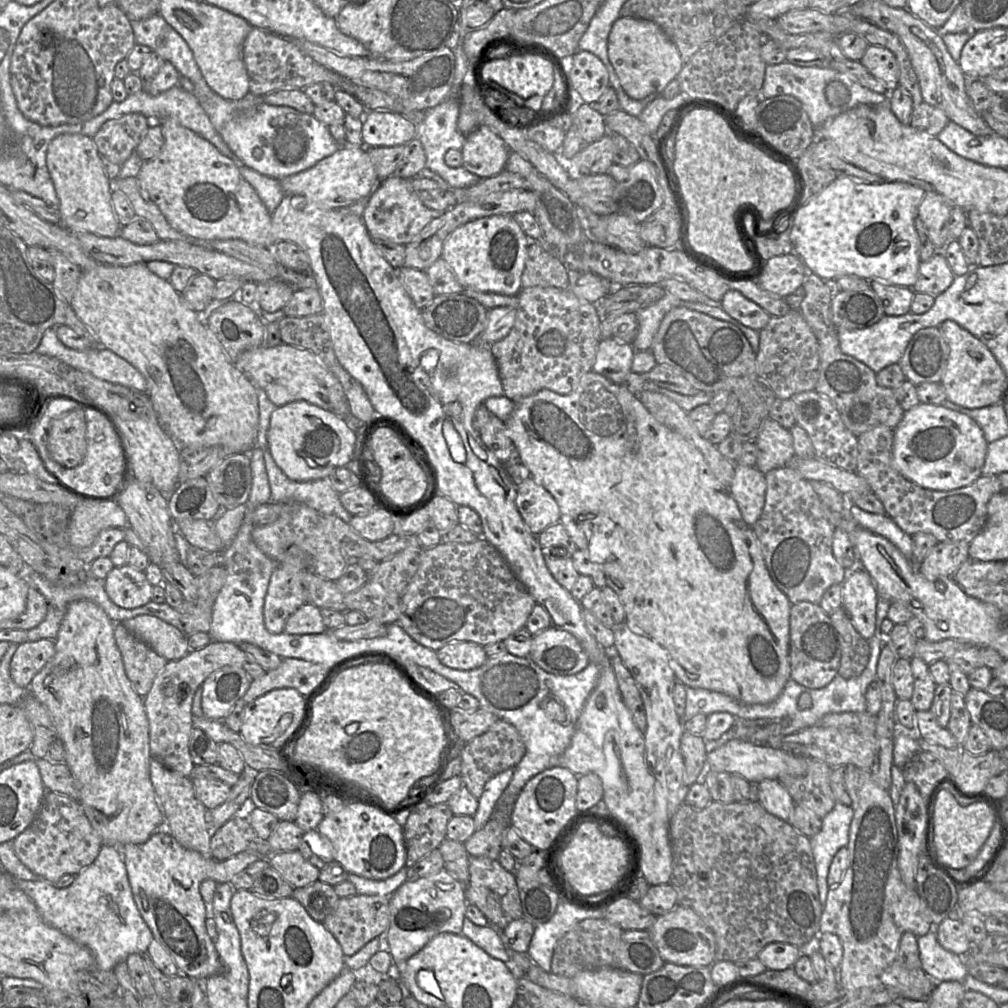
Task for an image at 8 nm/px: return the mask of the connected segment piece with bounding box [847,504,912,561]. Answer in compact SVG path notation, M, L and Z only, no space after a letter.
M853 504L847 505L847 511L858 525L889 540L911 561L912 537L905 533L890 517L886 514L866 512Z

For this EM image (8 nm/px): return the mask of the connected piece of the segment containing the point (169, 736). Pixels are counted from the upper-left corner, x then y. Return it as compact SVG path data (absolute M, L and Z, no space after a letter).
M211 641L203 648L190 650L183 658L168 661L155 677L152 687L143 697L149 722L151 757L170 770L190 777L195 767L189 753L189 739L193 729L192 703L197 689L214 671L224 666L240 666L253 679L265 673L255 659L230 642Z

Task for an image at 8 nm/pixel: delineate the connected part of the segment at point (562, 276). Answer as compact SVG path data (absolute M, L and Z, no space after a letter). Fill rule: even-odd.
M529 241L521 288L556 287L568 289L567 266L554 254L546 252L537 242Z

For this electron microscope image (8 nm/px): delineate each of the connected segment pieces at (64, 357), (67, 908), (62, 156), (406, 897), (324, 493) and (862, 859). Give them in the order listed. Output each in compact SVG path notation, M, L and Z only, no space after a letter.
M51 327L43 333L42 339L35 350L37 353L55 357L71 368L88 372L101 380L120 384L139 392L147 391L147 383L143 375L125 359L101 346L90 347L85 350L68 348L58 339L55 328L56 327Z
M103 844L94 862L81 870L72 884L66 888L56 888L54 884L45 880L27 881L12 878L17 887L32 900L48 925L90 949L95 958L94 974L102 983L111 986L114 993L116 987L114 967L125 961L130 954L146 954L149 944L154 939L135 904L120 847Z
M60 134L48 146L46 165L59 198L61 224L72 233L89 232L102 237L120 235L119 223L111 201L114 190L104 170L102 157L92 138L83 134Z
M445 869L404 882L390 897L390 923L386 931L394 974L399 980L406 961L439 933L461 934L468 903L465 885Z
M265 450L264 462L272 502L303 503L321 514L333 514L350 522L352 515L343 507L340 494L326 478L306 482L290 480L277 466L268 450Z
M868 769L862 772L862 787L853 810L846 846L849 865L840 884L834 889L830 888L820 919L821 933L836 934L843 945L843 957L838 969L838 985L841 992L865 987L883 988L880 976L896 961L901 936L905 932L911 932L916 937L926 935L933 923L916 890L909 888L902 880L898 868L900 846L895 806L889 791L874 782Z

